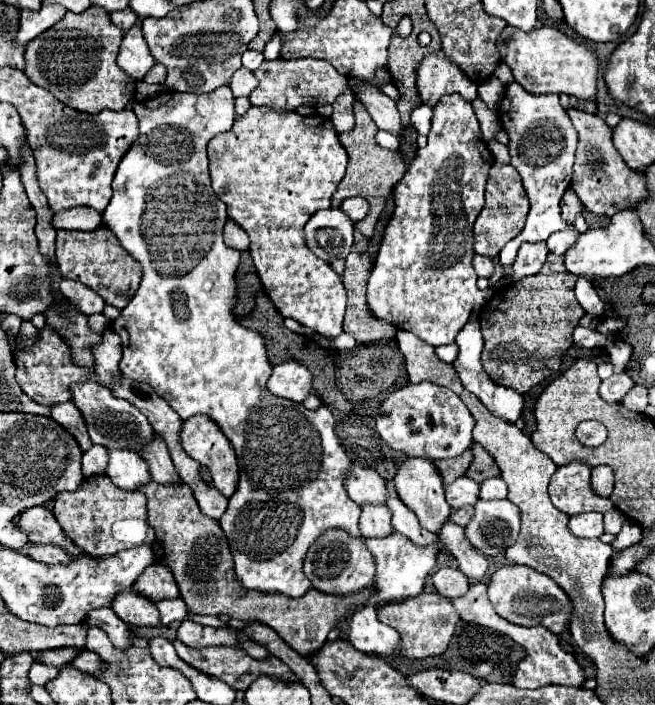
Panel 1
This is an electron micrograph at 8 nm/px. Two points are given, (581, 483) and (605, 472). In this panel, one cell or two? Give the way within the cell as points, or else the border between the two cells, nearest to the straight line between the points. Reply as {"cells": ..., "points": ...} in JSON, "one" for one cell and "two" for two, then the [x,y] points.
{"cells":"two","points":[[593,467],[591,473],[591,481],[595,493],[597,495],[602,495],[603,497],[609,497]]}

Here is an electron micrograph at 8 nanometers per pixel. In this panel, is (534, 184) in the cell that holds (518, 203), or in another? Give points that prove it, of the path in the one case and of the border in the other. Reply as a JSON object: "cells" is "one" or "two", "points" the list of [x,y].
{"cells":"two","points":[[497,261],[503,247],[511,239],[517,237],[525,228],[527,215],[530,211],[530,201],[523,187],[521,176],[510,162]]}

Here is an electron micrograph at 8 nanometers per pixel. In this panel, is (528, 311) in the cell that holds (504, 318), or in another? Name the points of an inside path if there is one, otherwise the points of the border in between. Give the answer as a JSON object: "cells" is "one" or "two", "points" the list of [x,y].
{"cells":"one","points":[[517,312]]}

